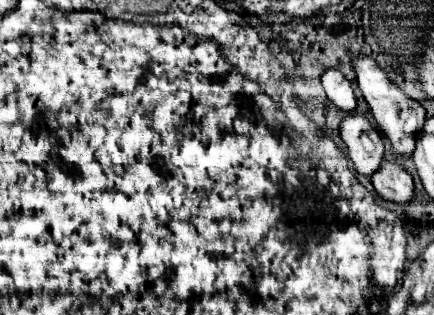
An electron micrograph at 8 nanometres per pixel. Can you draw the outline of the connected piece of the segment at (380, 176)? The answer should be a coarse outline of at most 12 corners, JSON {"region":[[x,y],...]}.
{"region":[[384,160],[370,180],[384,200],[408,202],[412,176]]}

